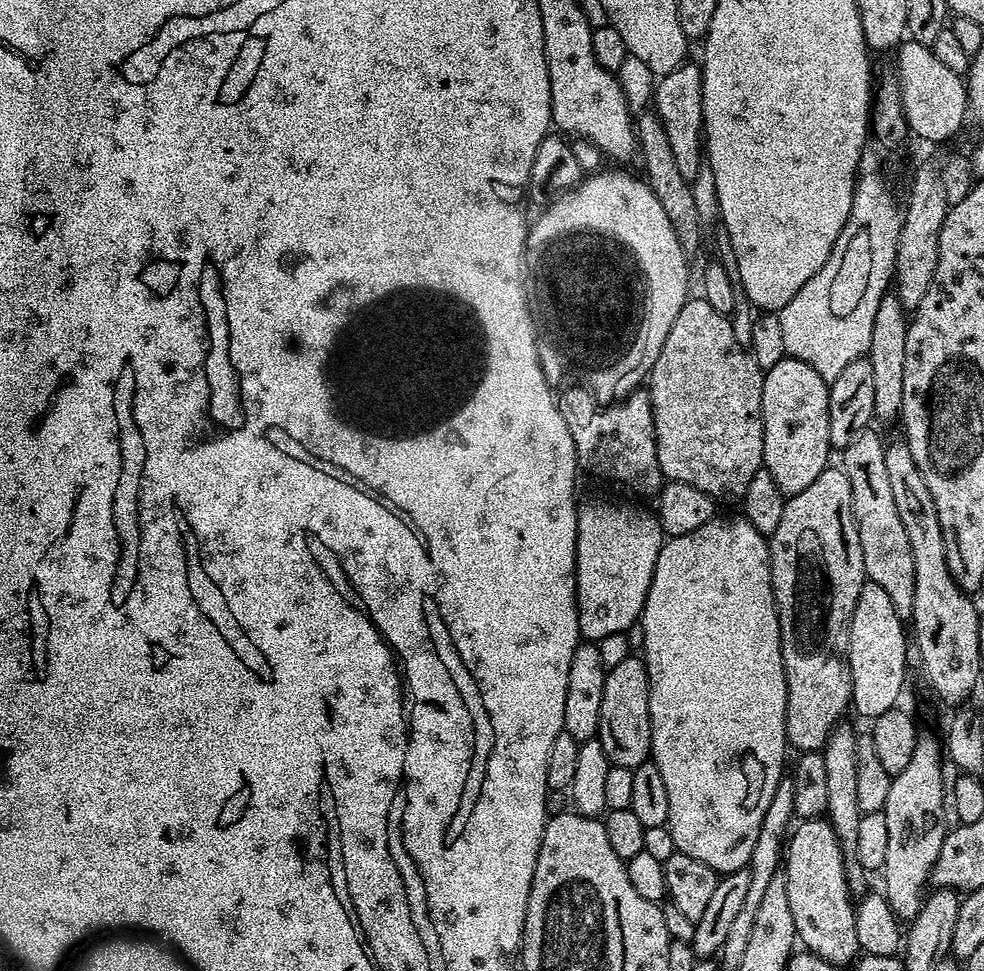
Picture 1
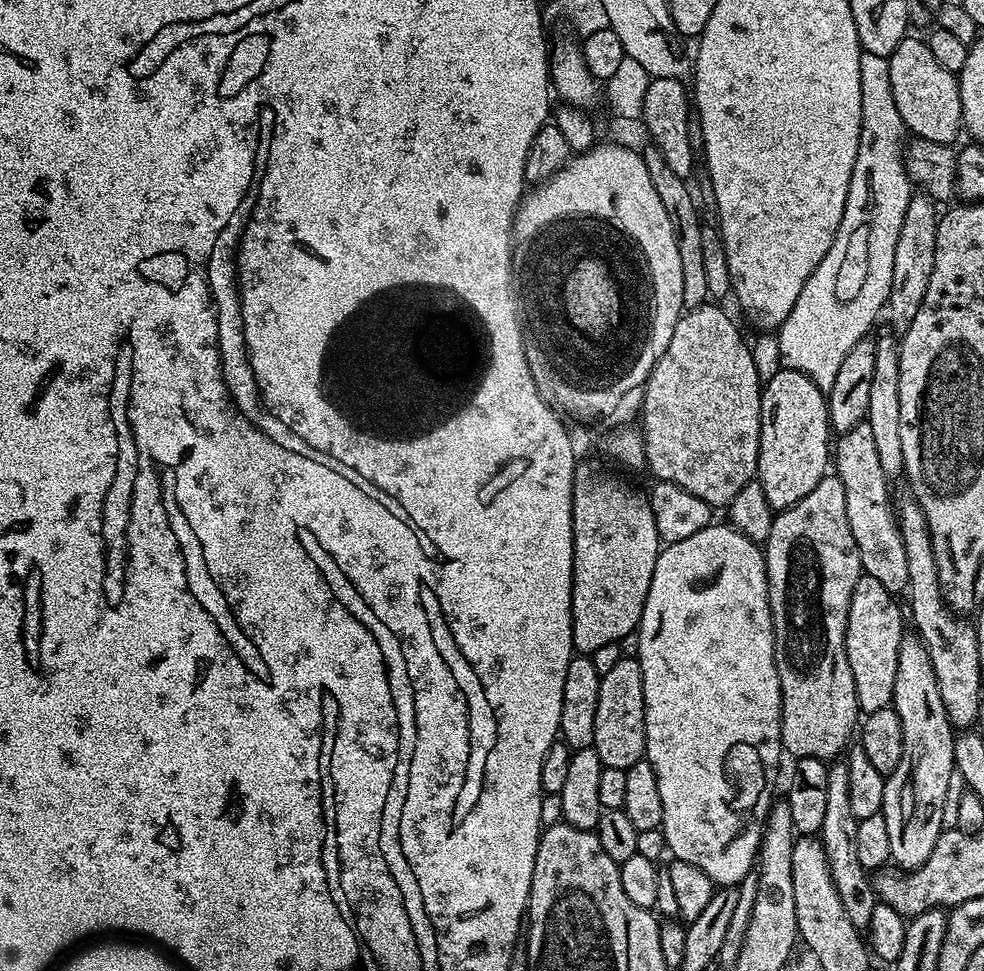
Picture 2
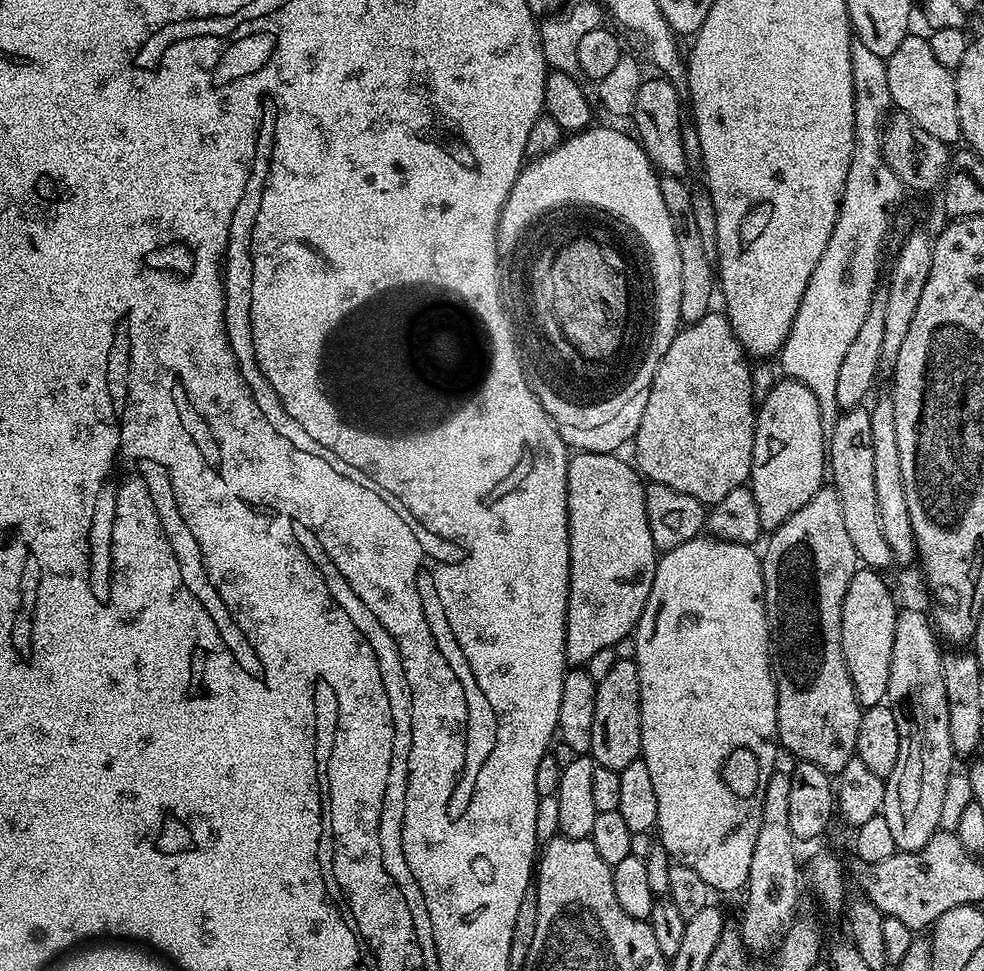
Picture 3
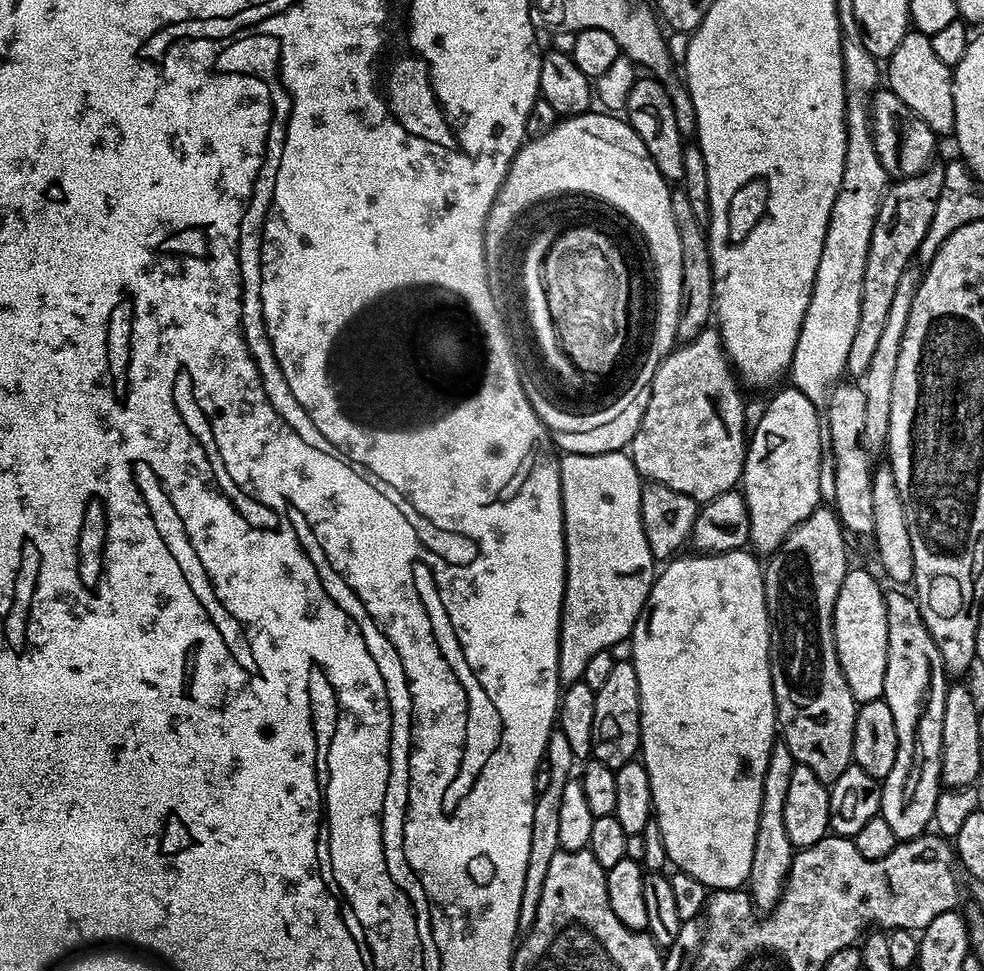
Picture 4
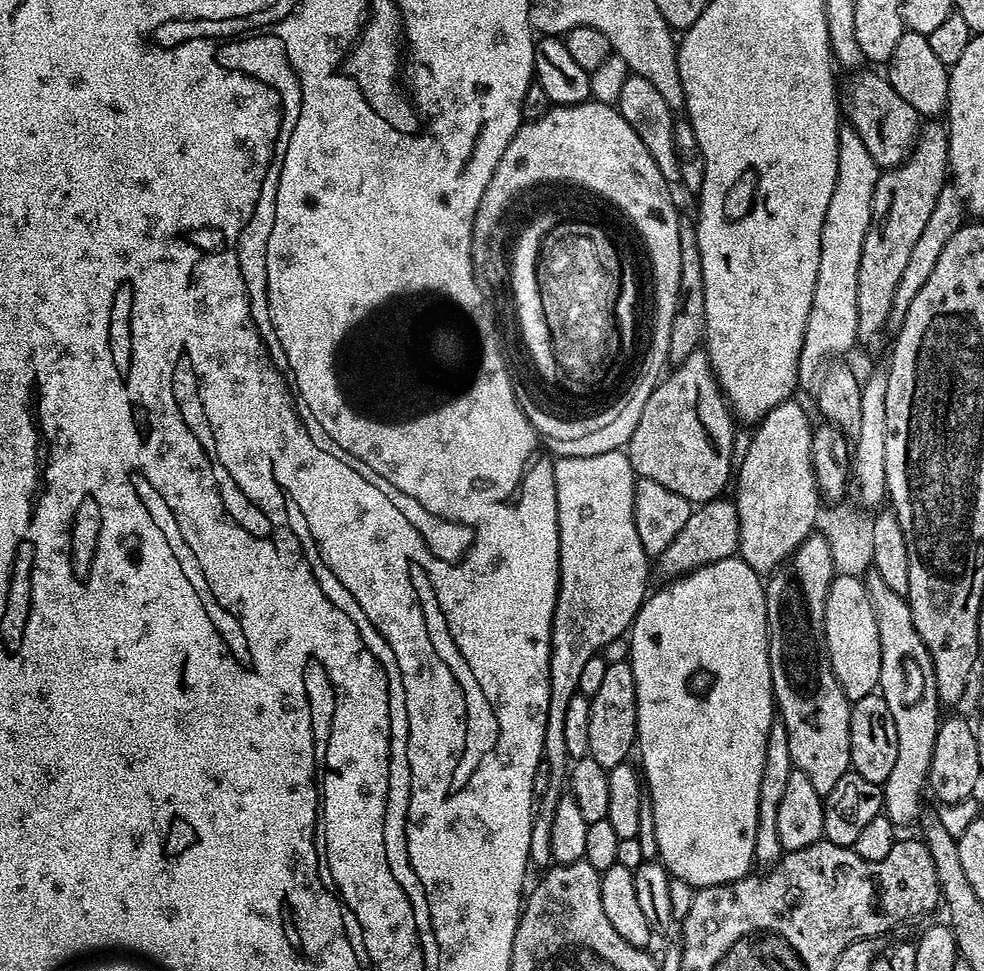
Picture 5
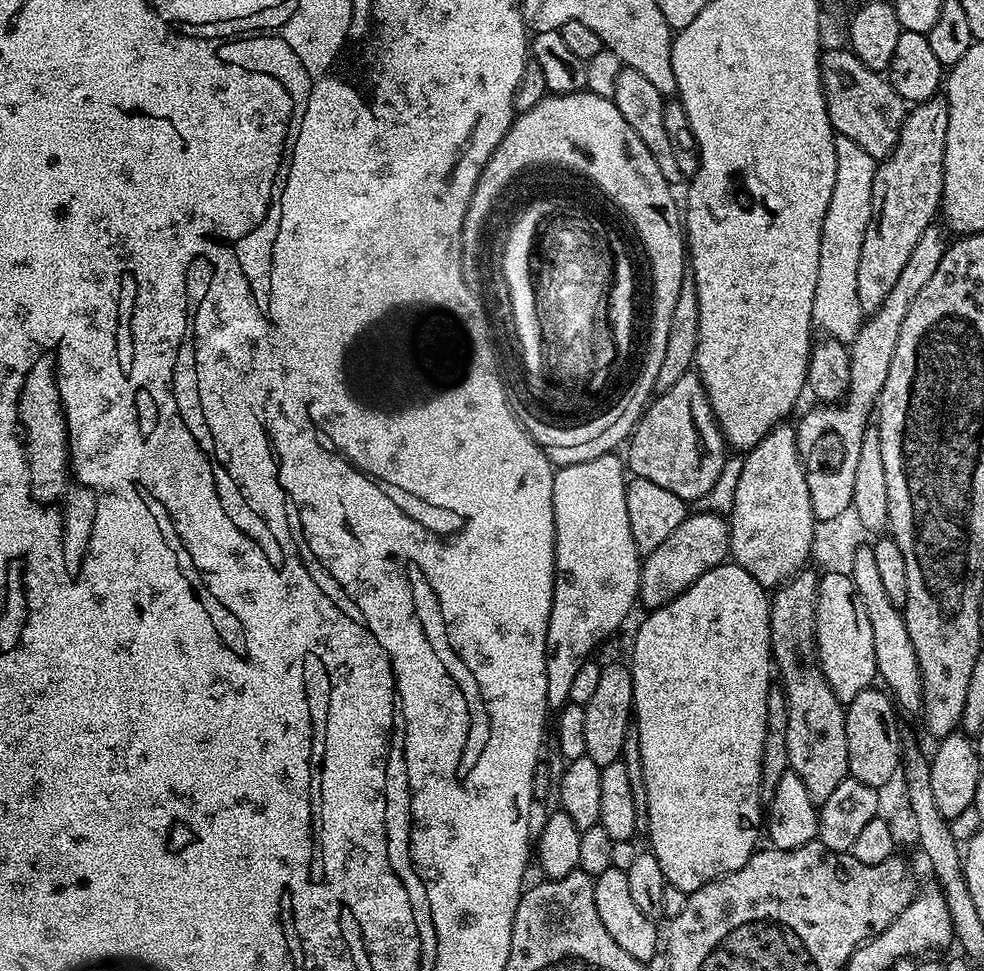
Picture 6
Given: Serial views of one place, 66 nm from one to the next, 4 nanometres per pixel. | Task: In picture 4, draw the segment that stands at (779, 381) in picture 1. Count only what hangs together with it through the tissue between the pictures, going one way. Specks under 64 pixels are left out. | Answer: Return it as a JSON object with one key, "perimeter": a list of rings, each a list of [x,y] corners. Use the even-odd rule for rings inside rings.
{"perimeter":[[[785,386],[764,408],[756,429],[751,429],[746,440],[744,454],[744,474],[742,491],[748,507],[750,530],[748,538],[751,547],[757,553],[771,554],[780,547],[784,539],[792,533],[797,524],[801,524],[821,503],[820,500],[820,436],[822,440],[822,416],[796,388]]]}

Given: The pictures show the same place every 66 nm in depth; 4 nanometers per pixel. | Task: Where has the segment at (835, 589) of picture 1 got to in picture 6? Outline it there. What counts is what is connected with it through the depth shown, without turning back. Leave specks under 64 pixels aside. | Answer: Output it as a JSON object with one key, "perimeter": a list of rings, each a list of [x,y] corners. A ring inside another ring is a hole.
{"perimeter":[[[801,570],[784,581],[770,596],[770,638],[772,639],[772,658],[778,673],[778,684],[788,703],[786,722],[786,746],[788,747],[788,767],[802,778],[810,798],[823,802],[834,794],[838,782],[849,779],[848,751],[846,750],[845,705],[834,694],[822,674],[820,659],[816,653],[816,593],[820,591],[817,573]]]}

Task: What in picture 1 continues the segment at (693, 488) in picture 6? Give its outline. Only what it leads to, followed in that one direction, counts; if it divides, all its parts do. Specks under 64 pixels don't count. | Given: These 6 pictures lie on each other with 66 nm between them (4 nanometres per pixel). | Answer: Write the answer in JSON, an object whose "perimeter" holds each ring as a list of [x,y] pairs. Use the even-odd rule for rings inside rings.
{"perimeter":[[[689,298],[678,310],[678,318],[674,318],[674,326],[670,326],[670,334],[666,334],[666,342],[662,345],[662,350],[650,369],[647,377],[648,385],[646,391],[652,400],[652,413],[654,414],[654,434],[656,435],[656,449],[658,450],[658,466],[665,481],[677,480],[686,482],[690,486],[698,486],[706,494],[710,494],[713,500],[723,502],[731,496],[743,497],[744,491],[750,486],[750,478],[761,471],[764,462],[764,419],[762,418],[762,386],[764,385],[765,369],[758,366],[758,362],[752,356],[747,347],[740,345],[740,340],[736,337],[736,332],[732,329],[733,321],[729,317],[718,314],[710,302],[702,298]]]}

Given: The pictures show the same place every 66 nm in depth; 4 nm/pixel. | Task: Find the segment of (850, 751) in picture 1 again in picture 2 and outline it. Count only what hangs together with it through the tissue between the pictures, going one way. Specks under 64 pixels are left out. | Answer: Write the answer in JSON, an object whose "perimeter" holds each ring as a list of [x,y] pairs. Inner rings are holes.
{"perimeter":[[[832,762],[828,764],[826,774],[826,815],[818,833],[818,839],[826,850],[830,862],[830,872],[834,878],[834,886],[838,890],[838,898],[842,898],[842,906],[846,906],[846,914],[850,914],[850,922],[858,929],[867,929],[870,914],[878,903],[878,897],[869,869],[862,866],[858,859],[858,826],[854,810],[850,808],[850,770],[847,763]]]}

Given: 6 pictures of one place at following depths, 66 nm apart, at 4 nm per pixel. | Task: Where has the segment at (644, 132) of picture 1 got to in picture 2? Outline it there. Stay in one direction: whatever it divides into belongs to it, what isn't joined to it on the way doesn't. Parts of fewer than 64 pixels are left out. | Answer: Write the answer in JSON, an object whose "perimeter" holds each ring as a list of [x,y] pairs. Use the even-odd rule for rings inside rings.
{"perimeter":[[[655,146],[643,149],[646,170],[650,174],[650,182],[654,182],[654,191],[662,198],[662,206],[666,206],[666,214],[670,214],[670,226],[674,226],[674,234],[678,242],[678,254],[682,257],[682,298],[685,305],[703,304],[709,299],[706,286],[706,269],[702,262],[702,230],[704,224],[700,220],[698,201],[692,196],[689,181],[683,176],[674,174],[669,163]]]}

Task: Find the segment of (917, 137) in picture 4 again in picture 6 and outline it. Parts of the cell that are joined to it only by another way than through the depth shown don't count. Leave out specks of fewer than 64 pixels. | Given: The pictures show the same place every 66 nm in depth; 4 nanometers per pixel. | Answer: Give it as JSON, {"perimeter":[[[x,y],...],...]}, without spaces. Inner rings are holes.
{"perimeter":[[[847,47],[832,48],[820,57],[820,81],[824,87],[824,100],[833,133],[850,138],[850,142],[858,142],[858,146],[862,146],[870,158],[878,162],[885,160],[898,142],[900,128],[908,113],[906,101],[892,88],[887,75],[867,68]]]}

